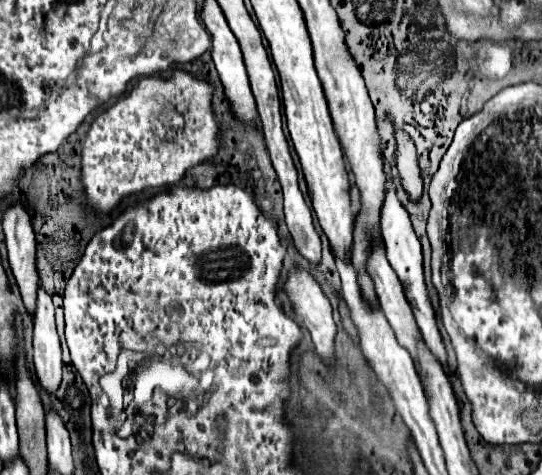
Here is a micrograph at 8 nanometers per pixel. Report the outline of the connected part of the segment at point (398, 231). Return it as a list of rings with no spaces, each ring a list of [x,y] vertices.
[[[385,162],[385,172],[387,172],[387,196],[385,196],[385,204],[383,204],[383,210],[381,210],[381,232],[383,232],[383,240],[385,240],[385,248],[387,248],[387,260],[393,266],[393,270],[397,272],[399,280],[403,282],[405,296],[407,296],[413,312],[415,312],[415,318],[417,318],[417,324],[419,324],[419,328],[423,332],[423,340],[425,340],[427,348],[431,350],[431,354],[443,366],[447,378],[451,378],[451,370],[449,370],[449,364],[447,364],[447,350],[445,350],[441,332],[437,328],[437,314],[433,310],[433,304],[431,304],[431,298],[429,298],[429,292],[427,292],[427,286],[425,286],[421,242],[419,242],[417,234],[413,232],[413,226],[411,226],[407,210],[401,206],[401,202],[395,196],[395,188],[391,184],[391,168],[389,168],[387,162]]]

